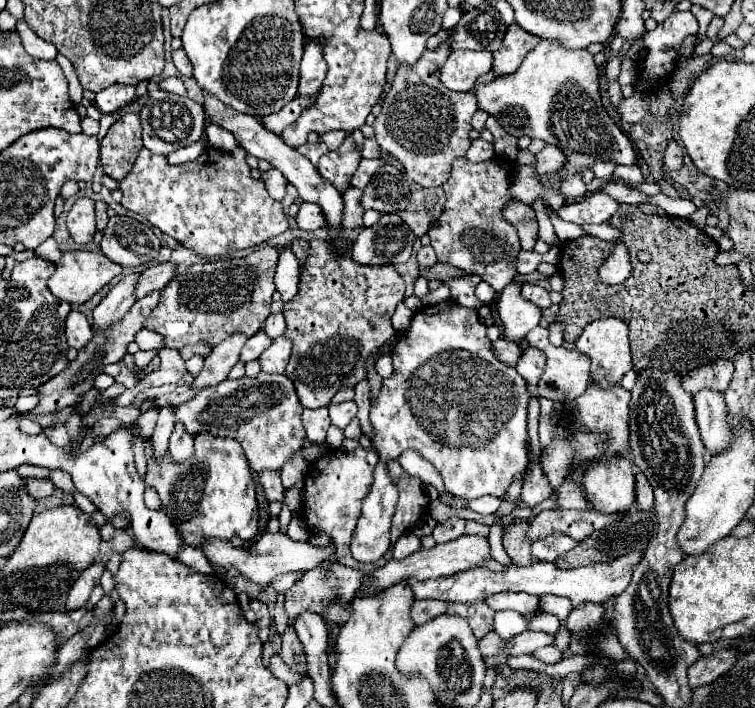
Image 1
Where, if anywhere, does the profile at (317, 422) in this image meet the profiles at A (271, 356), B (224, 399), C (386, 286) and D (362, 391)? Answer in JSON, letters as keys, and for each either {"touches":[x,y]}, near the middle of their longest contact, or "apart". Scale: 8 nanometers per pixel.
{"A":"apart","B":{"touches":[302,422]},"C":{"touches":[316,408]},"D":"apart"}

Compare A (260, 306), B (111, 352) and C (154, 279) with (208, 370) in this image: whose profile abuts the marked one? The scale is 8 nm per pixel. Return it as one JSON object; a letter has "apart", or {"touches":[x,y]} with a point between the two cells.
{"A":{"touches":[230,335]},"B":"apart","C":"apart"}

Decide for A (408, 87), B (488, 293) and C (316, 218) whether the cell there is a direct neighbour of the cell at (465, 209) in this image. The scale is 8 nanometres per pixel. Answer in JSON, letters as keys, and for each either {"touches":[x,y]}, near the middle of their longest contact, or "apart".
{"A":{"touches":[451,169]},"B":{"touches":[491,286]},"C":"apart"}

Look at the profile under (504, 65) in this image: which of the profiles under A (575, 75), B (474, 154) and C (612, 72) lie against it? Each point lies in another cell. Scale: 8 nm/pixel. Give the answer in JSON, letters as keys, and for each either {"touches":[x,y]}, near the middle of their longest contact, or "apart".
{"A":{"touches":[522,60]},"B":"apart","C":"apart"}

